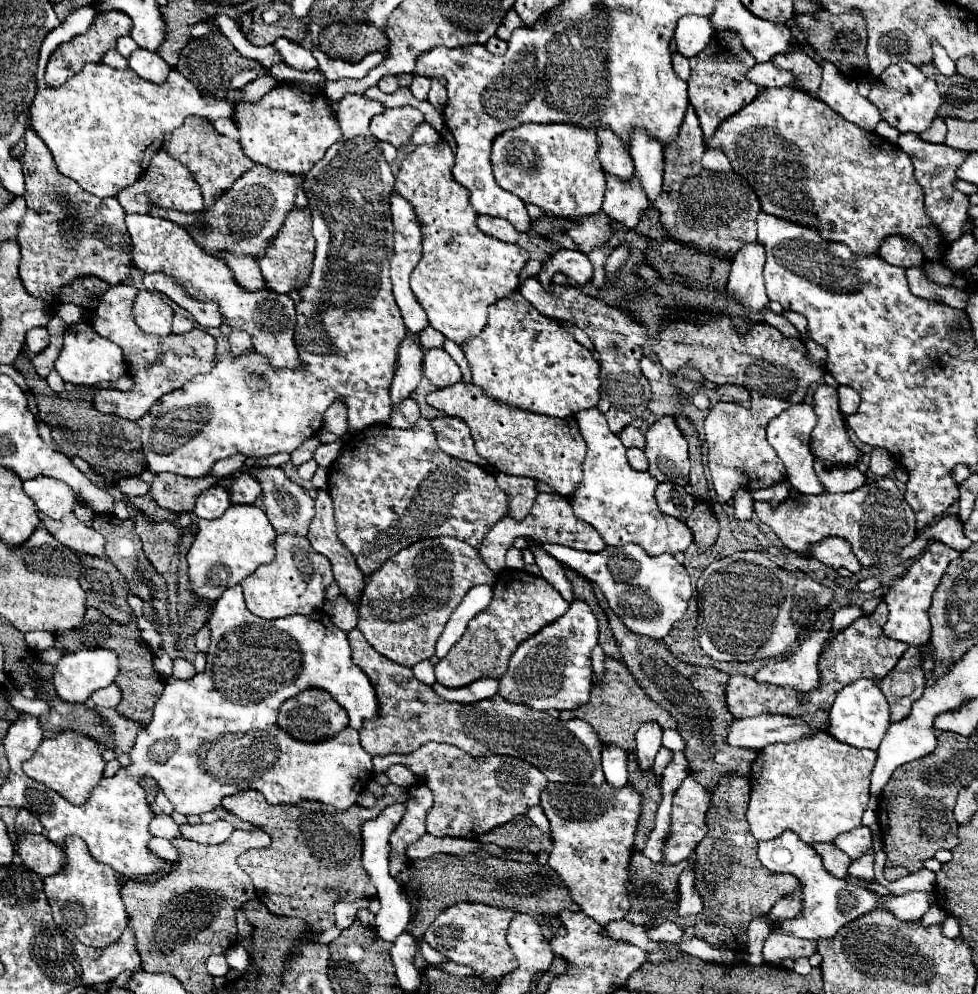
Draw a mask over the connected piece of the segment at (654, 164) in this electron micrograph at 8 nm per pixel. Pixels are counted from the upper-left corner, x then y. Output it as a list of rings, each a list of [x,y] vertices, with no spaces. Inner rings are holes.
[[[635,131],[629,141],[629,153],[635,161],[637,179],[641,181],[641,187],[647,193],[647,199],[653,203],[663,191],[661,189],[663,169],[665,169],[663,147],[659,141],[649,139],[649,135]]]

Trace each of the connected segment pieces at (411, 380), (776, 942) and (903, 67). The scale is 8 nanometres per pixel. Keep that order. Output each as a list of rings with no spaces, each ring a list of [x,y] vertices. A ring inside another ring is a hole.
[[[407,335],[407,339],[399,347],[399,365],[397,365],[397,371],[393,377],[393,385],[391,385],[393,407],[399,407],[417,389],[417,385],[423,377],[421,361],[423,361],[421,347],[417,345],[417,341],[413,337]]]
[[[771,933],[765,941],[763,947],[763,957],[767,963],[779,963],[779,959],[787,957],[809,957],[817,949],[815,941],[809,939],[797,939],[793,935],[781,935],[781,933]]]
[[[901,61],[881,73],[881,77],[873,83],[869,91],[869,101],[881,111],[883,121],[887,121],[899,133],[919,135],[925,129],[929,129],[931,121],[937,117],[941,95],[939,95],[937,83],[933,79],[927,79],[919,67]]]

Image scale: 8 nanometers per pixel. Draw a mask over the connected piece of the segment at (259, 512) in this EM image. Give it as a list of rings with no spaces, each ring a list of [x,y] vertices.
[[[231,505],[217,519],[199,519],[199,531],[187,553],[191,589],[197,597],[215,601],[223,589],[241,583],[259,565],[275,559],[275,529],[265,511],[257,505]]]

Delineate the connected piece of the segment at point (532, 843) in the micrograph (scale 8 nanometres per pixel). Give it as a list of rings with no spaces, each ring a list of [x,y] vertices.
[[[517,815],[511,821],[491,829],[489,833],[483,833],[479,841],[497,843],[505,849],[525,849],[531,853],[551,849],[551,839],[545,833],[541,833],[541,829],[527,815]]]

